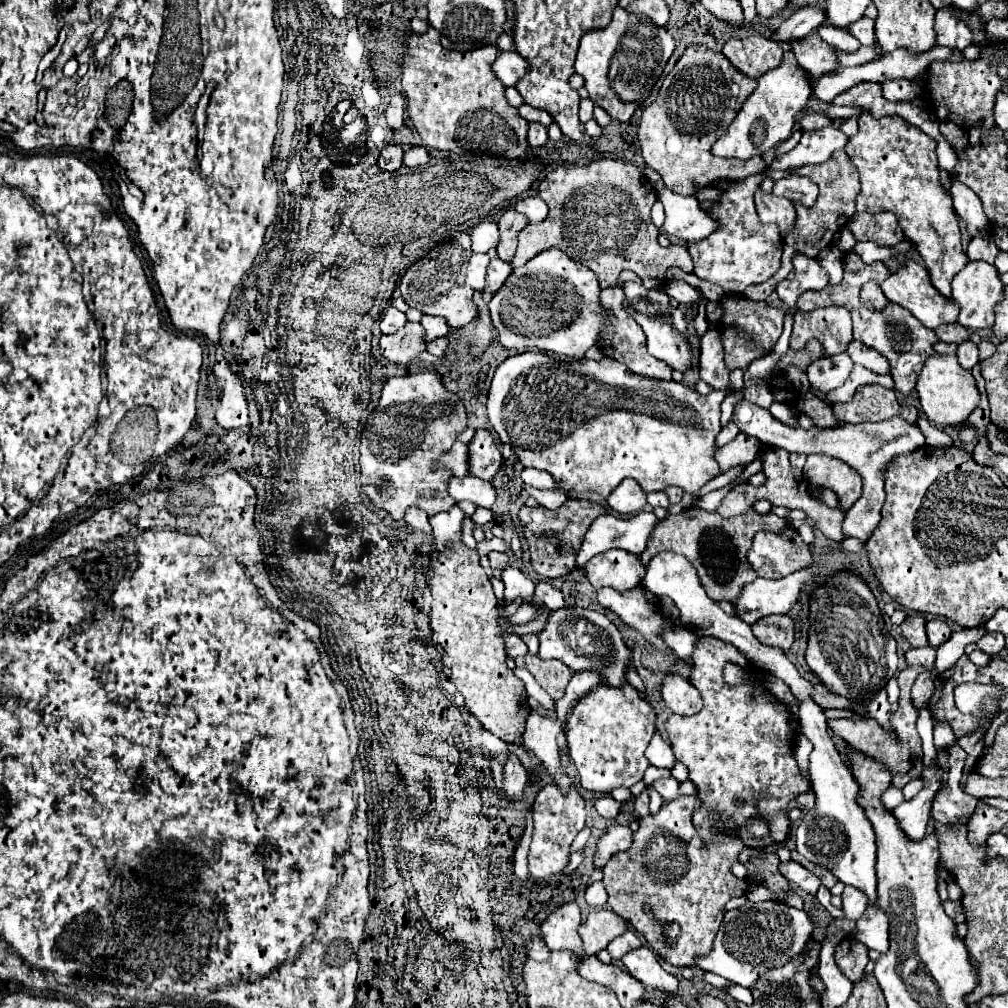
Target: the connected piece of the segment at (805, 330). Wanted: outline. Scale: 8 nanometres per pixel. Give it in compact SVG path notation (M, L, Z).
M838 306L818 308L812 312L796 312L794 330L790 336L792 350L806 350L806 344L812 338L824 346L826 356L830 352L844 352L848 342L852 342L850 312Z

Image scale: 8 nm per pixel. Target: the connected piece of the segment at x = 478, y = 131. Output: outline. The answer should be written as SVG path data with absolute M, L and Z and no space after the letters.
M434 28L426 34L410 36L404 54L402 90L408 98L408 116L428 148L454 154L468 154L470 150L472 154L504 158L506 162L518 162L526 156L530 148L526 142L528 120L508 104L506 88L492 70L496 56L500 56L498 46L484 46L470 52L446 50L440 44L440 32Z

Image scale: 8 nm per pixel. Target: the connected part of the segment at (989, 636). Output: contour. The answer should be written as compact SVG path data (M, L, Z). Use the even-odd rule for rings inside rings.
M986 632L982 640L978 640L976 644L966 648L966 654L970 654L972 650L982 650L982 652L986 652L990 656L996 656L1002 648L1004 648L1004 634L1000 634L1000 632Z

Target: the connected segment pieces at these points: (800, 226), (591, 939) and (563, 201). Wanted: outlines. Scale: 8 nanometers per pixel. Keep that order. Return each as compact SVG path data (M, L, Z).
M838 150L832 154L832 158L828 162L822 162L822 164L816 164L816 166L802 166L802 168L796 168L796 174L800 176L808 176L812 178L818 188L820 188L820 194L818 194L818 200L812 208L806 210L806 206L800 206L800 204L794 204L796 206L796 212L798 212L798 220L796 220L796 232L794 234L788 234L784 236L784 254L782 254L782 266L778 270L776 276L772 276L770 280L766 280L764 284L754 284L750 286L748 290L744 290L744 296L750 298L750 300L766 300L774 288L776 288L776 282L784 280L790 270L792 270L792 254L794 252L800 252L800 254L806 254L806 256L816 256L822 248L828 248L832 244L832 238L836 234L836 230L840 230L842 226L848 224L848 220L856 214L856 196L860 192L860 174L856 170L856 166L852 164L852 160L848 158L848 154L844 150Z
M614 910L590 912L586 922L580 926L584 950L588 950L588 954L596 954L598 950L606 948L616 936L624 934L628 926L630 922L620 914L616 914Z
M598 158L598 160L592 160L584 166L556 164L542 178L540 188L538 188L538 196L544 198L544 202L550 206L550 212L548 212L546 220L538 222L538 224L530 222L518 234L520 242L518 242L516 256L512 260L514 268L524 266L528 260L532 260L534 256L538 256L544 250L558 248L558 250L566 252L572 260L584 262L588 268L592 268L598 274L600 288L620 286L622 284L620 274L624 270L636 272L642 278L642 284L646 288L662 286L666 282L666 268L668 266L678 266L686 272L692 272L692 258L690 258L686 246L672 244L668 248L662 248L658 244L660 232L650 218L650 208L658 200L656 190L652 188L648 178L640 172L640 168L636 168L634 164L628 164L628 162L622 162L622 160L610 160L610 158Z

